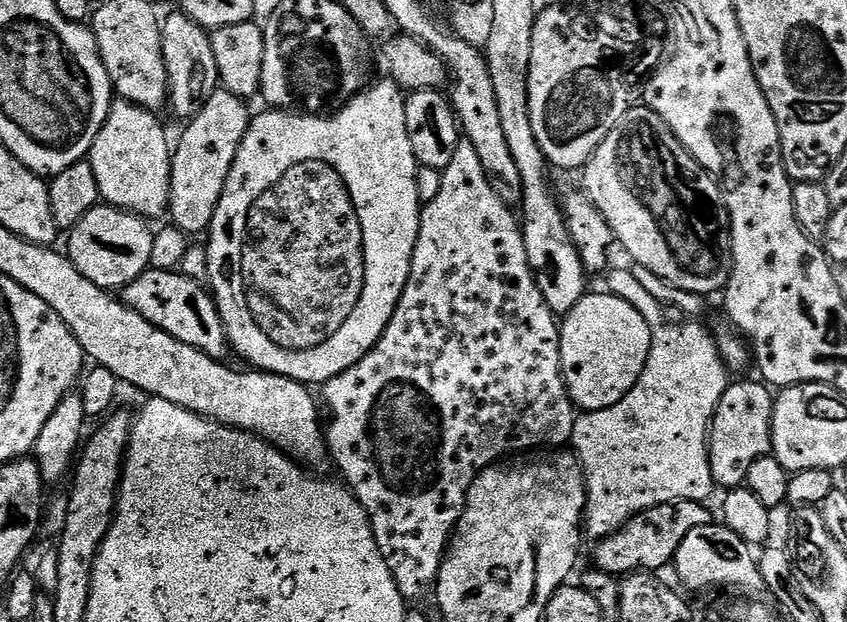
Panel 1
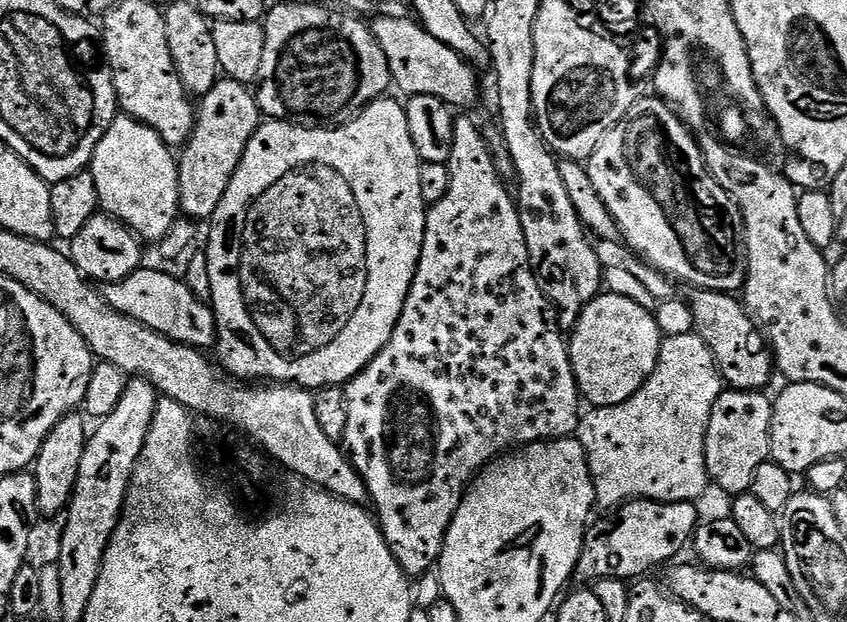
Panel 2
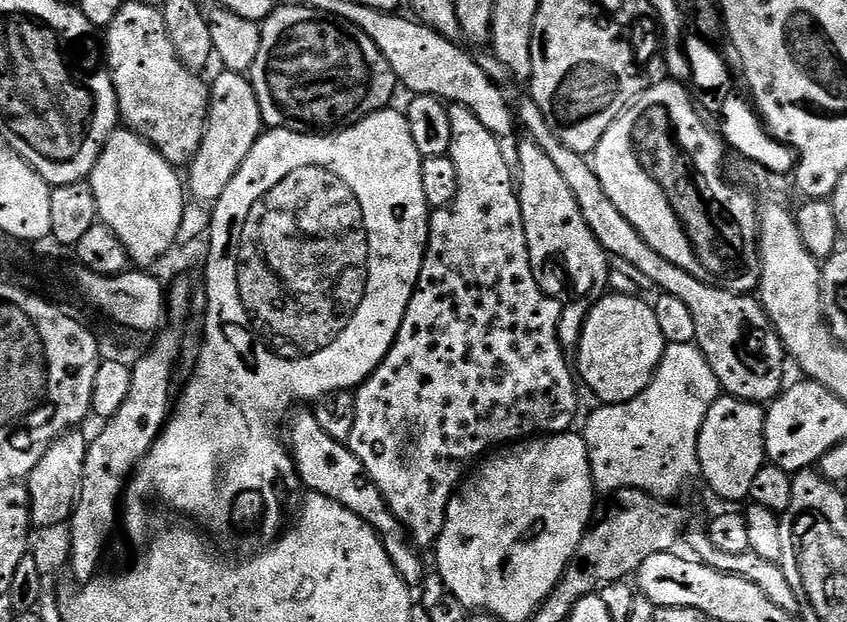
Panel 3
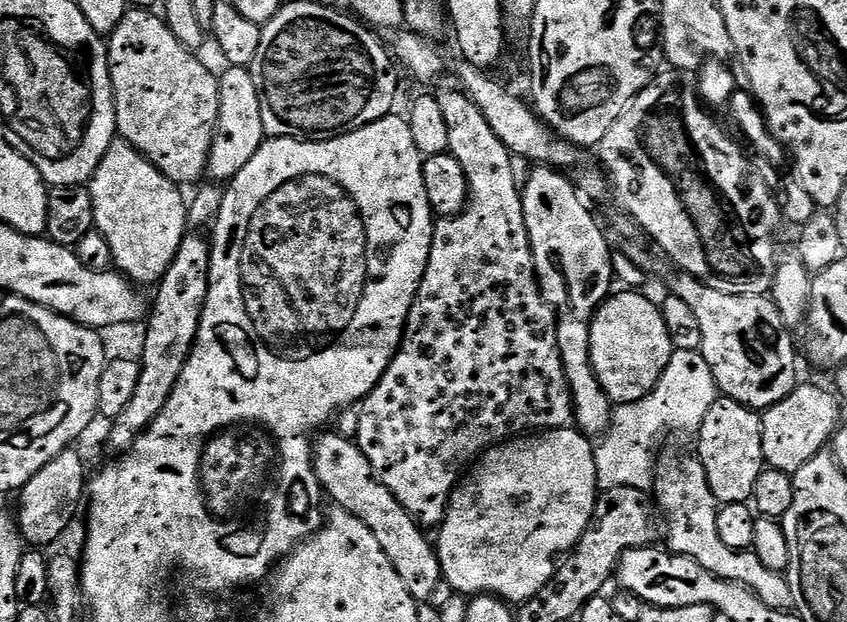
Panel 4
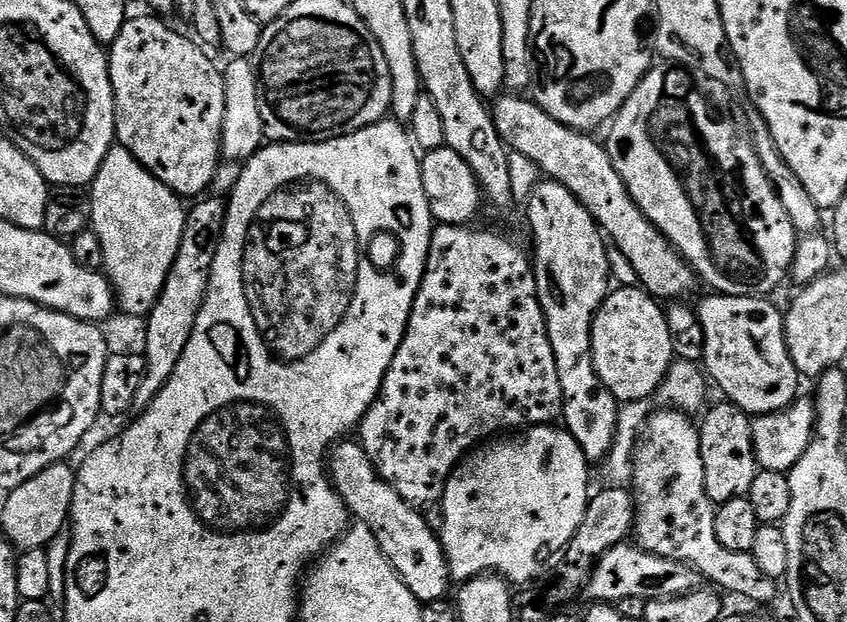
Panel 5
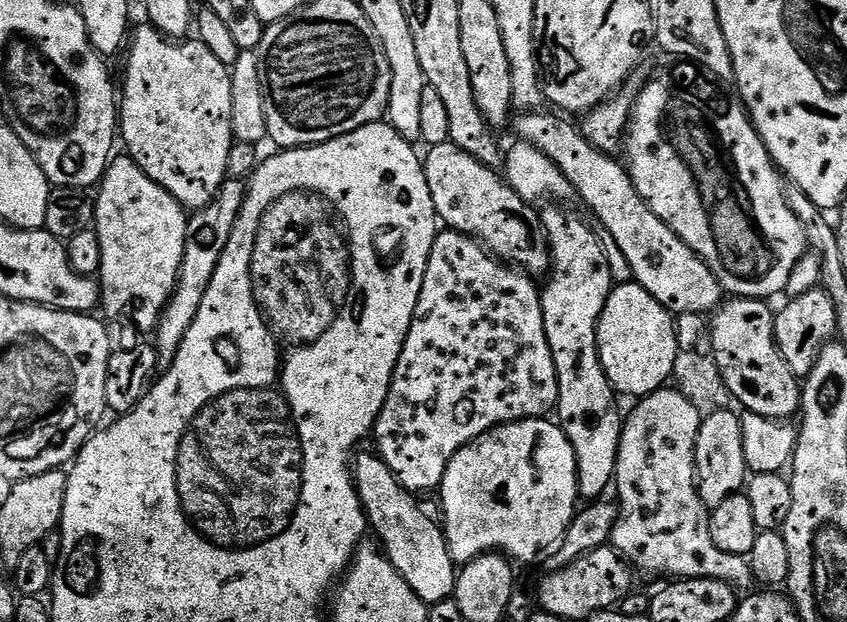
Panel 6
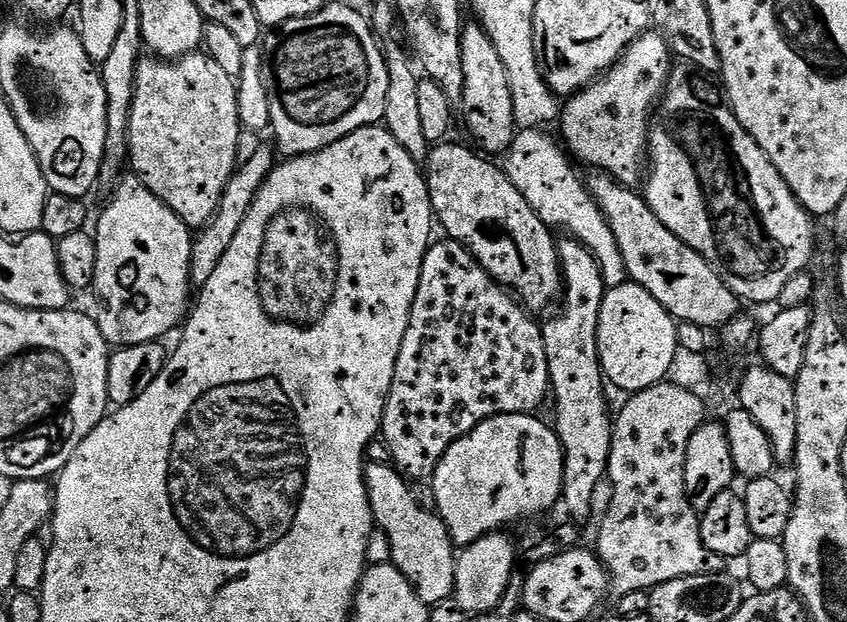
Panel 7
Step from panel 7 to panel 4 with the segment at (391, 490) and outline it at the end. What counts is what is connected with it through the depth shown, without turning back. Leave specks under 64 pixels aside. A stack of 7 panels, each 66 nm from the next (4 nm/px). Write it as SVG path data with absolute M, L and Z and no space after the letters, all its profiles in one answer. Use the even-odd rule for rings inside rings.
M325 431L315 437L312 445L316 477L323 495L333 501L335 507L346 510L358 518L378 538L382 550L386 550L386 558L398 570L398 578L406 582L406 590L410 590L417 602L428 602L433 599L436 587L441 587L440 557L437 556L433 541L427 540L425 529L417 524L413 516L382 486L376 479L370 466L370 458L362 454L355 439L339 436L336 432Z

